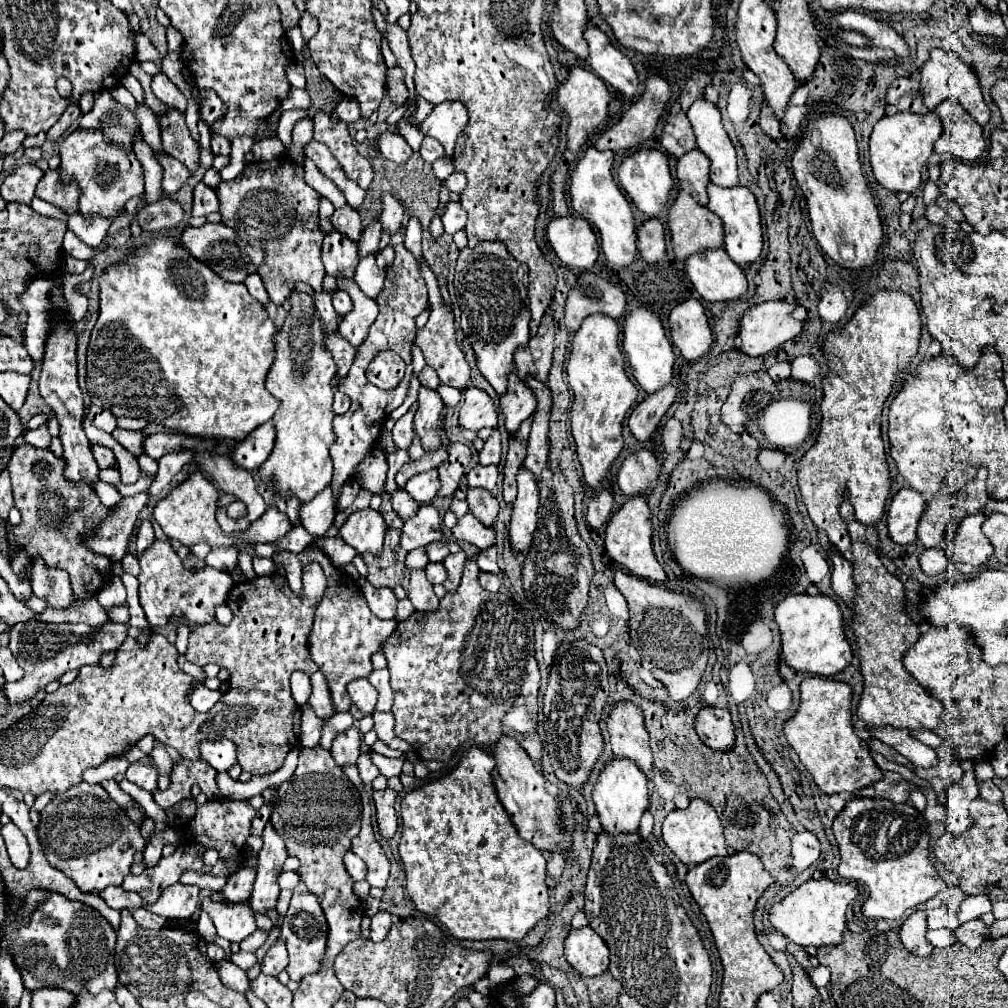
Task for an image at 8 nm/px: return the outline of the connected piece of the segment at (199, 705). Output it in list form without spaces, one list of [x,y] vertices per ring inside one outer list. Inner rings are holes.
[[[198,686],[196,692],[192,694],[190,704],[194,706],[196,712],[208,712],[218,702],[220,696],[222,696],[220,690],[208,690],[206,686]]]

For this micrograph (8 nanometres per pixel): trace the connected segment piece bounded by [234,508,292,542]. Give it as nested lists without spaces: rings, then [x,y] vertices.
[[[270,508],[266,516],[256,520],[256,528],[248,528],[248,532],[242,532],[240,536],[234,536],[234,540],[252,540],[252,542],[274,542],[284,536],[292,528],[286,514],[278,512],[276,508]]]

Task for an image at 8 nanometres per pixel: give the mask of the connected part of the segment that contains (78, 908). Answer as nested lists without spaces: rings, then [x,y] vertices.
[[[54,892],[24,926],[14,930],[10,924],[12,920],[4,922],[2,944],[14,952],[14,960],[22,972],[26,988],[64,988],[74,994],[80,994],[84,988],[94,994],[116,988],[114,930],[90,906]]]

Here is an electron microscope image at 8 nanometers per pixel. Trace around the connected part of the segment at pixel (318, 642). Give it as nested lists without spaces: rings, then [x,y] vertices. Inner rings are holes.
[[[306,548],[300,554],[280,552],[280,554],[272,556],[272,560],[286,570],[286,580],[288,580],[290,588],[294,588],[296,592],[302,586],[304,564],[318,562],[322,566],[324,574],[328,574],[328,594],[324,594],[324,600],[316,608],[314,628],[308,636],[308,646],[310,646],[310,658],[318,664],[320,672],[328,680],[336,710],[338,712],[348,710],[350,696],[348,696],[346,684],[356,678],[364,678],[372,672],[370,658],[374,652],[378,652],[384,646],[384,640],[394,632],[394,628],[397,626],[396,620],[382,620],[376,614],[372,614],[372,610],[368,608],[368,604],[364,600],[364,594],[358,590],[360,586],[350,576],[346,576],[346,572],[338,570],[332,564],[332,560],[328,560],[328,556],[324,556],[324,552],[320,552],[318,548]]]

